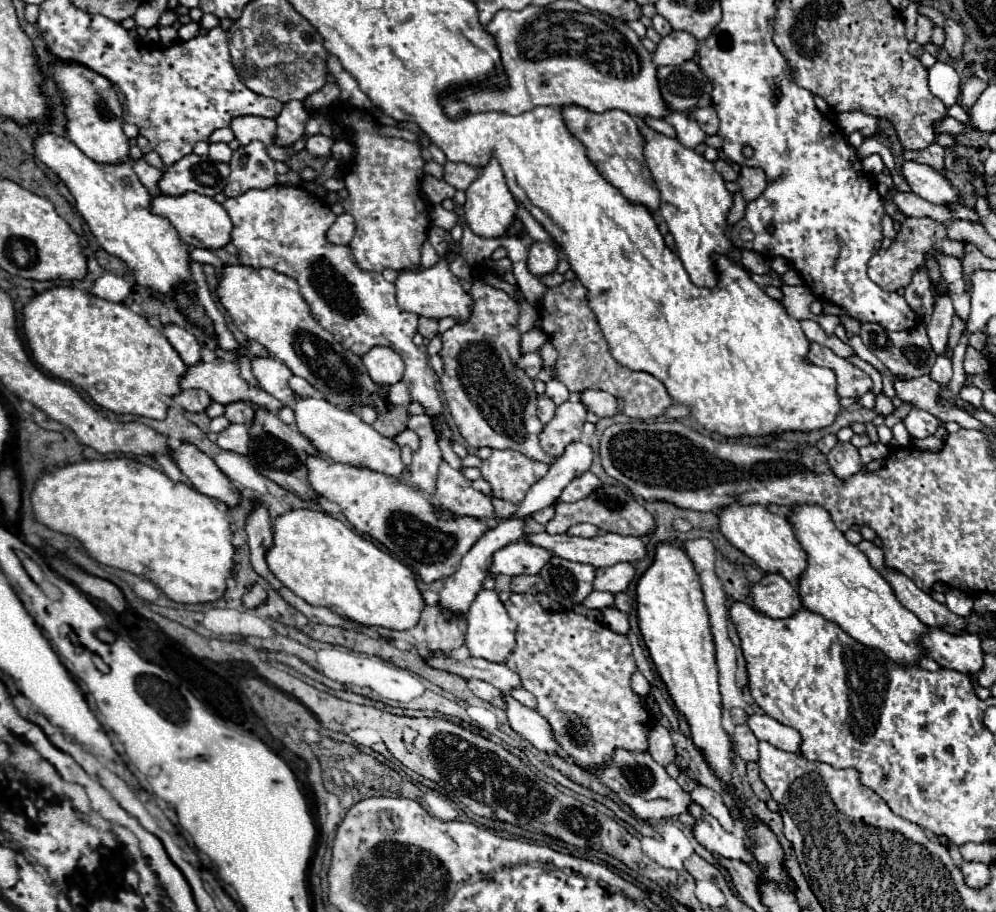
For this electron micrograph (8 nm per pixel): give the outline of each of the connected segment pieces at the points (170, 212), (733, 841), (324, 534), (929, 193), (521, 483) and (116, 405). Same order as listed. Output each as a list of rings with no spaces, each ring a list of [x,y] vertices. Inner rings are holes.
[[[186,192],[182,196],[166,196],[160,194],[152,198],[152,212],[170,220],[176,228],[180,240],[190,248],[206,248],[206,250],[220,250],[232,242],[232,220],[222,204],[218,204],[210,196],[202,196],[196,192]]]
[[[698,804],[690,806],[690,814],[696,818],[694,836],[706,850],[728,860],[742,860],[744,864],[750,864],[750,866],[756,862],[750,848],[746,846],[746,838],[740,832],[736,834],[726,832],[718,824],[718,820],[706,814]]]
[[[290,510],[274,518],[274,546],[266,554],[272,574],[312,606],[324,606],[362,626],[410,630],[418,624],[424,598],[416,574],[370,540],[324,512]]]
[[[904,162],[902,164],[902,178],[910,184],[912,194],[932,202],[932,204],[946,204],[946,202],[960,202],[958,190],[948,182],[948,178],[918,162]]]
[[[492,450],[480,470],[496,498],[518,504],[526,490],[548,472],[548,464],[538,464],[538,460],[530,460],[518,452]]]
[[[60,286],[46,290],[32,298],[24,308],[24,332],[28,336],[28,346],[36,362],[52,376],[66,380],[82,388],[98,406],[112,410],[116,414],[134,414],[152,420],[164,420],[168,412],[168,402],[164,398],[174,398],[182,392],[178,380],[186,374],[186,364],[172,348],[168,338],[154,328],[146,318],[132,312],[126,304],[108,302],[96,298],[90,292]]]

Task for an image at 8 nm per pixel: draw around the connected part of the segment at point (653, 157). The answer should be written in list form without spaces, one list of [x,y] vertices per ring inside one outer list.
[[[642,126],[640,134],[644,138],[644,160],[646,166],[650,168],[652,180],[656,182],[656,188],[660,190],[660,216],[668,224],[670,234],[676,240],[678,246],[678,256],[690,276],[690,280],[696,286],[714,286],[716,284],[716,274],[712,268],[710,254],[730,254],[730,240],[726,236],[726,216],[732,206],[732,194],[726,190],[722,176],[714,170],[714,164],[708,162],[704,156],[696,154],[694,150],[682,146],[678,140],[668,138],[664,134],[658,134],[650,126]]]

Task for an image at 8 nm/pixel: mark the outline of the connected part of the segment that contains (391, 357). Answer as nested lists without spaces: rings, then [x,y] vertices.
[[[376,346],[362,360],[368,368],[370,378],[376,384],[388,384],[390,386],[390,384],[396,384],[402,380],[402,372],[406,366],[404,366],[402,358],[392,348]]]

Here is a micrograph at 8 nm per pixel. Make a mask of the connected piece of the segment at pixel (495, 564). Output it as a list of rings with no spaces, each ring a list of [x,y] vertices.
[[[520,540],[520,542],[508,544],[506,548],[494,554],[490,574],[508,574],[508,576],[538,574],[542,566],[550,562],[552,556],[554,554],[546,552],[546,548],[538,548],[536,544]]]

